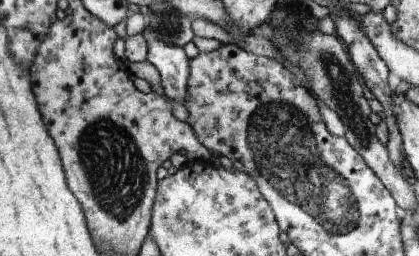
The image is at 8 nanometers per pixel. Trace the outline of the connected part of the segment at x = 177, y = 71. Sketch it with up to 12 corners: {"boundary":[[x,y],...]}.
{"boundary":[[148,26],[147,61],[161,74],[164,95],[183,103],[190,59]]}

